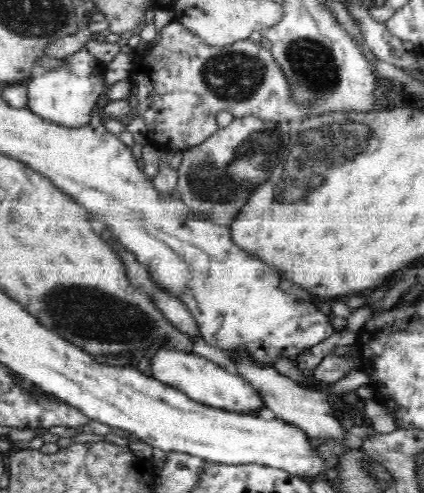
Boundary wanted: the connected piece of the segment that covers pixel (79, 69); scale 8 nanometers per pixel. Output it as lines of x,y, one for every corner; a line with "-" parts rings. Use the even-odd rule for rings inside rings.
86,47
63,59
64,64
34,76
28,84
27,108
38,113
42,119
50,120
62,127
86,127
94,114
94,106
105,89
104,79
108,66
96,59

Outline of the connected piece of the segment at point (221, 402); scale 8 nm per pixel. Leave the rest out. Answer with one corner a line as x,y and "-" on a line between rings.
160,350
151,358
149,370
149,376
180,389
192,400
202,405
236,413
265,411
265,402
262,401
261,393
249,380
236,374
232,369
226,370
197,353
172,352
171,350
162,352

